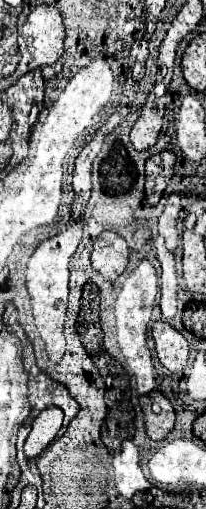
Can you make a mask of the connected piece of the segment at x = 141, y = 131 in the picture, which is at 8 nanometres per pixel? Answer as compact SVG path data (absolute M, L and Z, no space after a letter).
M141 111L139 119L131 129L131 143L137 151L145 151L155 145L157 135L161 131L163 111Z

